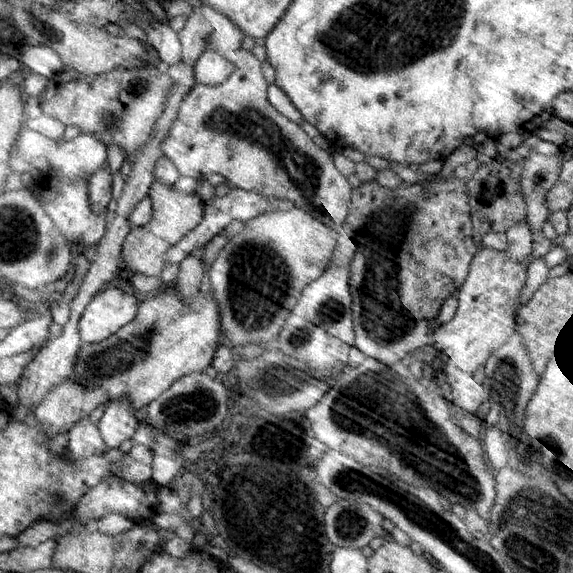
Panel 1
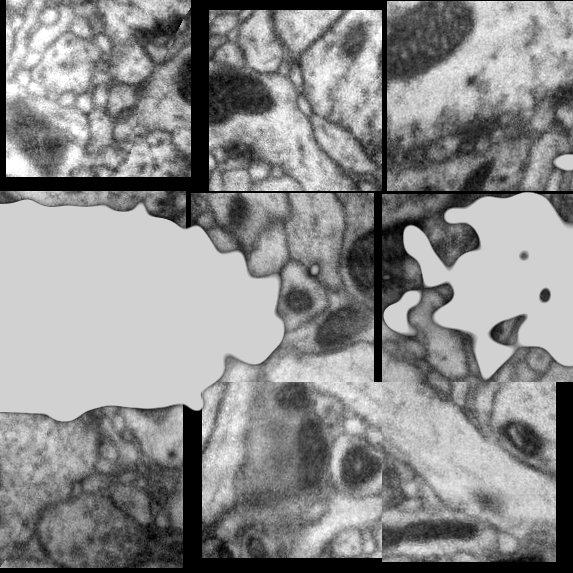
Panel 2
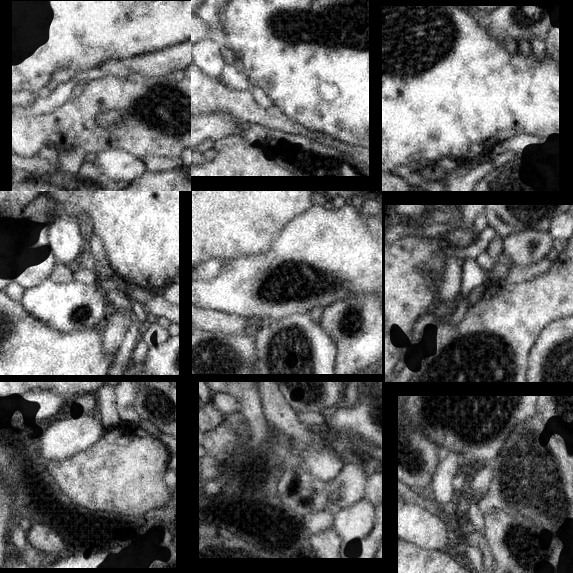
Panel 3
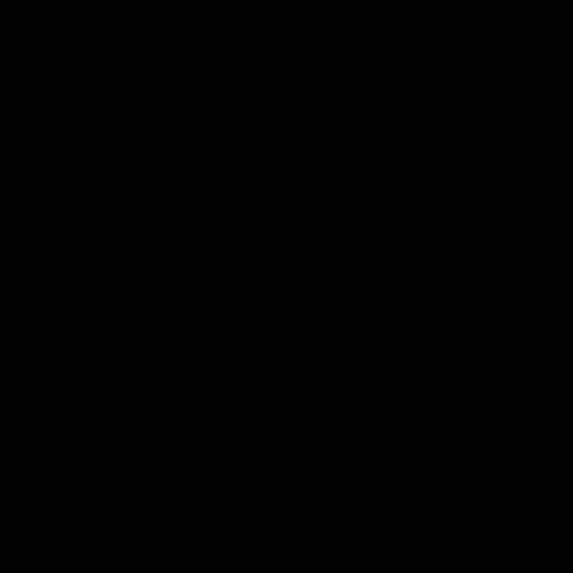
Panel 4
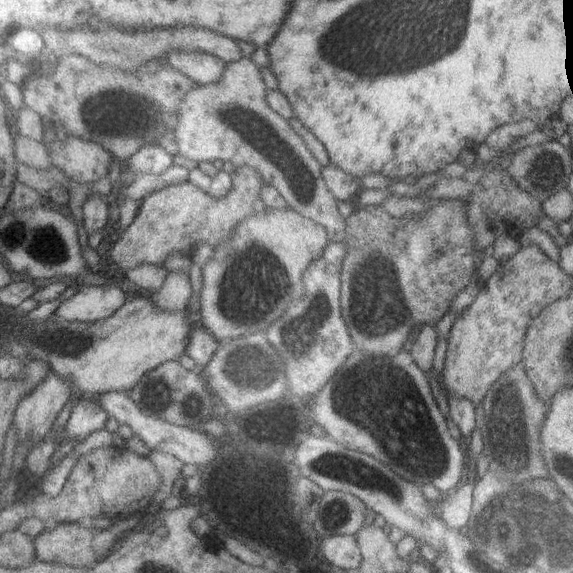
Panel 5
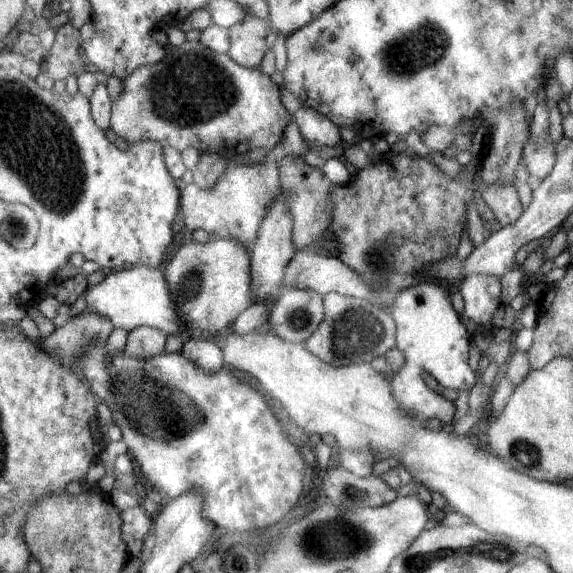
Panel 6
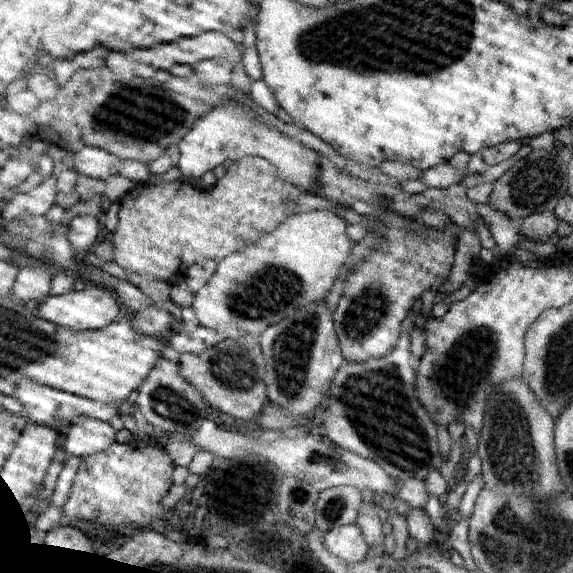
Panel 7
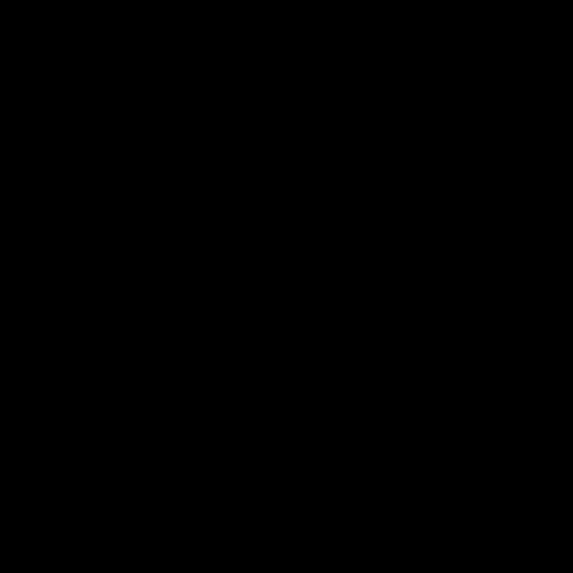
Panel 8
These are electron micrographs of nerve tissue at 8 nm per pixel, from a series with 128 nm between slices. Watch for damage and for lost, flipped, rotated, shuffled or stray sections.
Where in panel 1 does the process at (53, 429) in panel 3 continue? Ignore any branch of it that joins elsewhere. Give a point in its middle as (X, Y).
(120, 419)

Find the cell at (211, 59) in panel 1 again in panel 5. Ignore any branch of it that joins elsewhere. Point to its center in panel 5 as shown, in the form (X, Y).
(204, 69)

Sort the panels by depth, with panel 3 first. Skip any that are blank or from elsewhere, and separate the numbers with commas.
3, 7, 5, 1, 2, 6

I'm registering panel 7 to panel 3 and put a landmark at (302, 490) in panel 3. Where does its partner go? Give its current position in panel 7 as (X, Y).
(294, 505)

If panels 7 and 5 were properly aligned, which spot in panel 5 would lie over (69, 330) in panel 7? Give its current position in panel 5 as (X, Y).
(67, 321)

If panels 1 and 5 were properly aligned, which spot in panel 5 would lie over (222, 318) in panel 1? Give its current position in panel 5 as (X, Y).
(213, 304)

